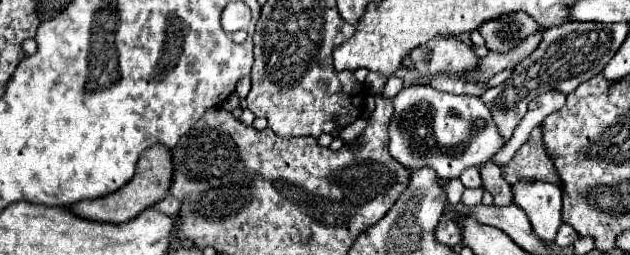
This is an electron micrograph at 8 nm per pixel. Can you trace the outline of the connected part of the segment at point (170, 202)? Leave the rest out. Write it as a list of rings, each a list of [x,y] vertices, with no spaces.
[[[168,194],[163,200],[154,204],[152,208],[161,213],[176,216],[181,208],[181,202],[174,196],[171,196],[171,194]]]

